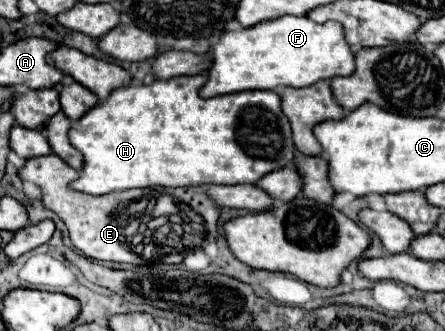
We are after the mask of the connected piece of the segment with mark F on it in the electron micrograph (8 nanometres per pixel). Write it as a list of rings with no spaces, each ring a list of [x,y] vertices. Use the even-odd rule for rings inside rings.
[[[280,16],[252,28],[226,32],[212,46],[214,64],[208,70],[208,82],[200,96],[214,98],[244,90],[276,90],[276,88],[304,88],[318,80],[332,80],[336,76],[350,76],[356,70],[354,52],[344,38],[344,28],[338,22],[316,24],[310,18]]]

